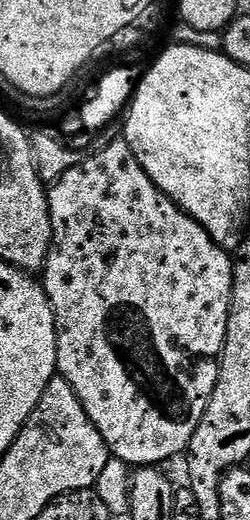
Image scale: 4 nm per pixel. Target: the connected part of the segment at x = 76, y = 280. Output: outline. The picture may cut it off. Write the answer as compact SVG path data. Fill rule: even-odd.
M114 139L105 149L96 149L91 155L85 156L82 163L78 163L78 167L70 167L70 171L66 171L66 175L62 175L48 189L48 206L50 207L50 223L52 224L52 242L50 243L50 251L48 257L44 261L42 270L42 284L45 291L48 292L49 299L52 300L52 310L56 316L56 367L59 376L65 377L70 383L70 387L74 387L74 391L78 395L78 399L82 403L82 407L86 411L86 415L90 415L90 423L94 423L94 427L98 427L98 431L102 435L102 439L108 445L109 454L113 458L122 460L129 467L160 467L171 457L176 457L185 452L190 443L190 439L194 435L194 431L198 427L198 423L202 423L202 415L206 411L206 407L212 398L214 387L218 383L218 375L220 374L220 354L224 352L224 340L226 339L226 327L228 326L228 312L232 306L232 270L234 261L225 250L219 249L209 233L201 227L197 221L188 216L184 210L179 209L174 202L161 191L156 184L150 179L150 175L146 175L146 171L138 163L138 159L134 155L134 151L130 151L130 147L122 139Z

